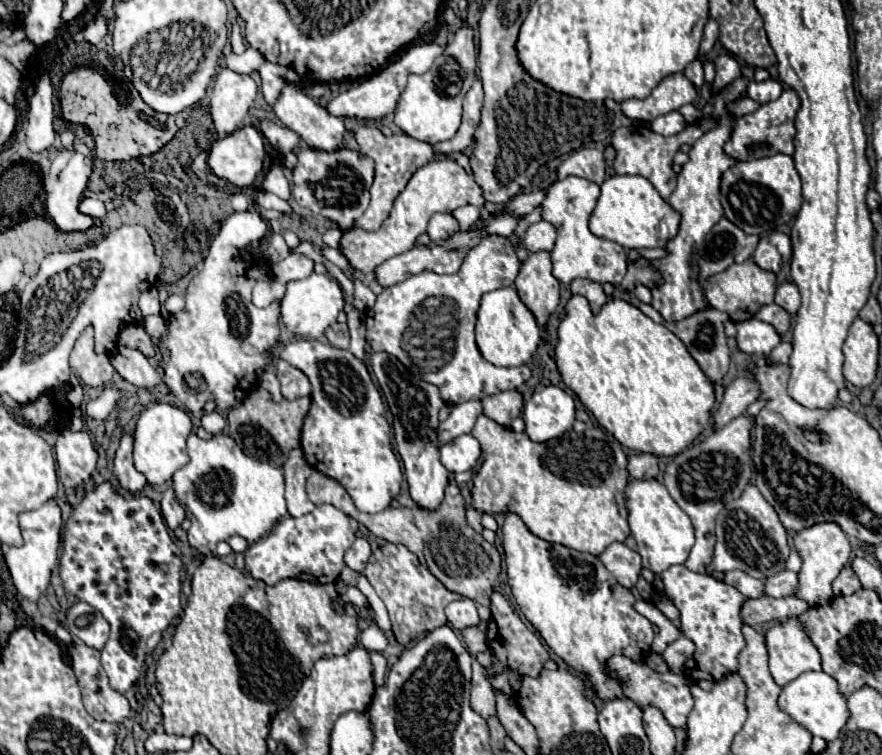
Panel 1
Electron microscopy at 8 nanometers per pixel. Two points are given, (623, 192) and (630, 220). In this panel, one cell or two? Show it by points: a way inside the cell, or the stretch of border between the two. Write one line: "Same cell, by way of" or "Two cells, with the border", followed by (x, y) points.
Same cell, by way of (628, 207)

